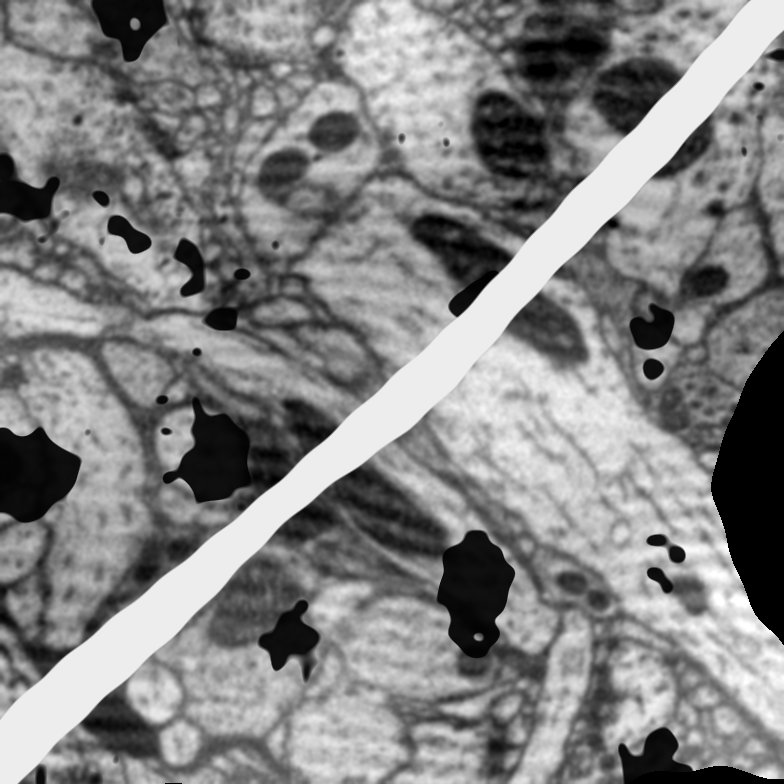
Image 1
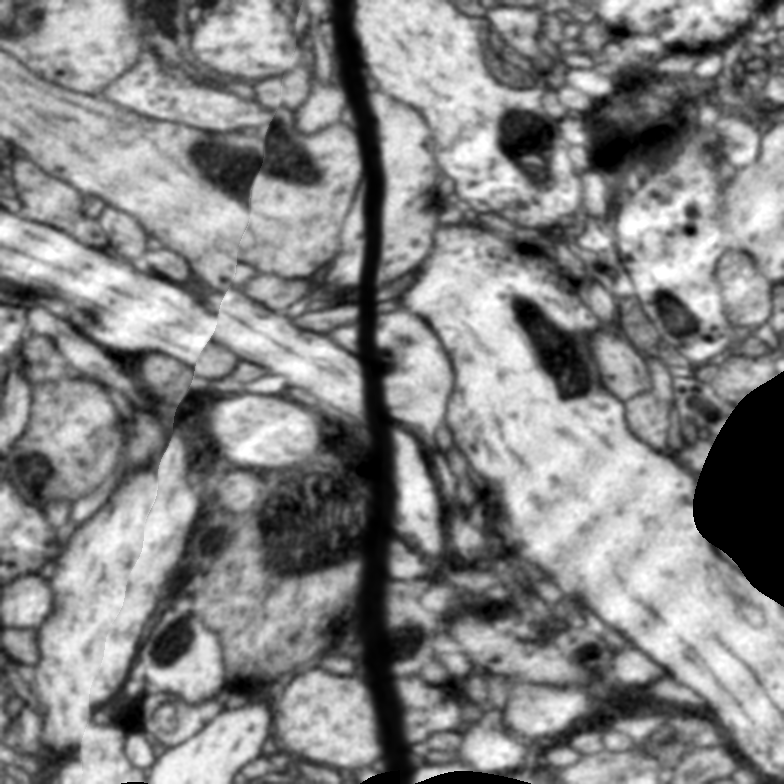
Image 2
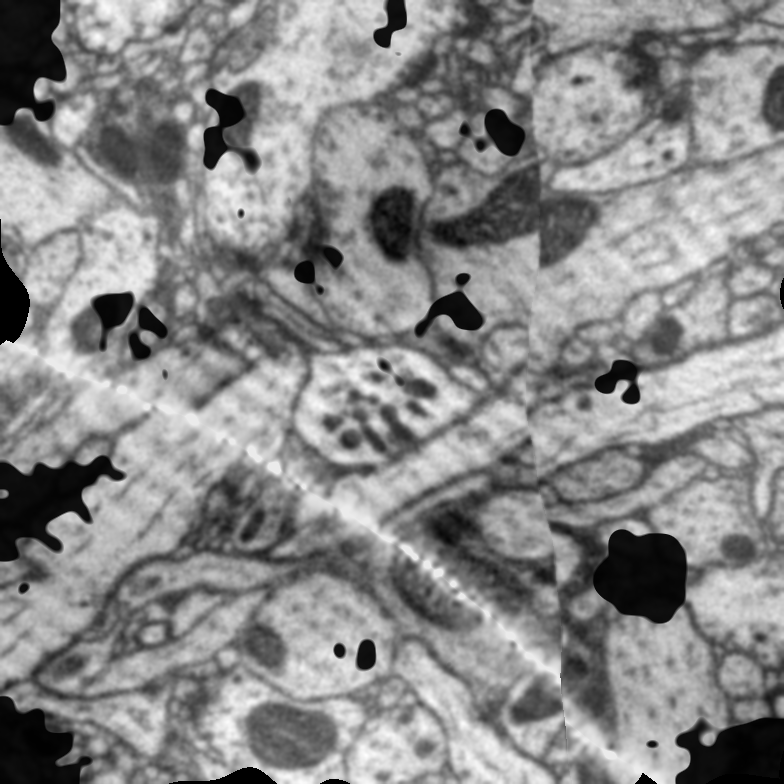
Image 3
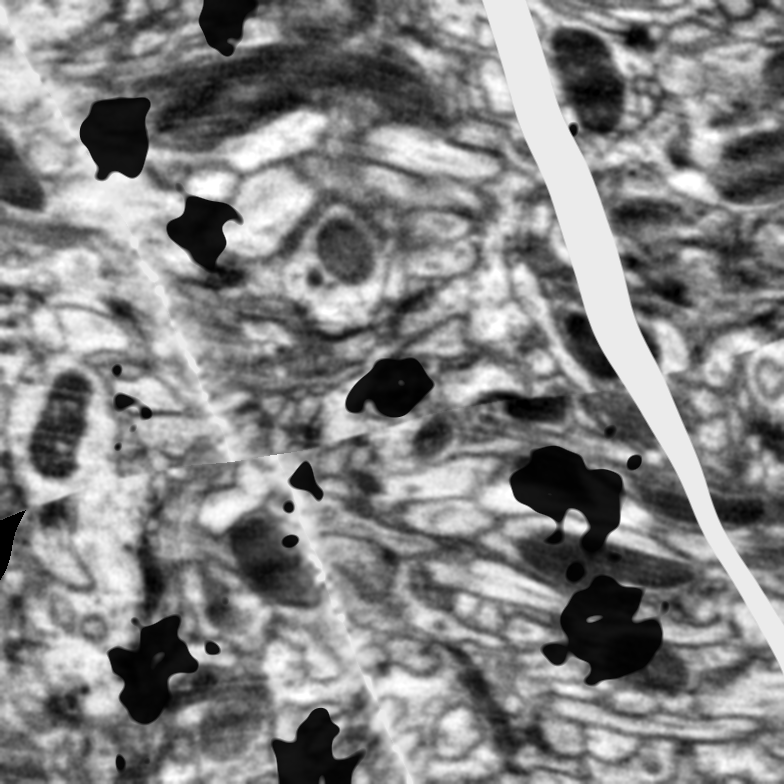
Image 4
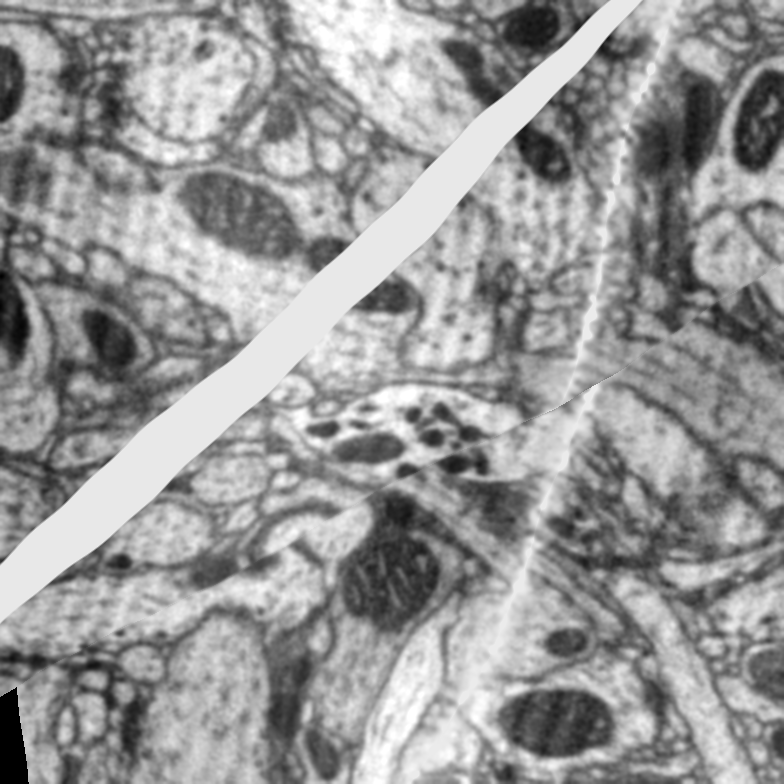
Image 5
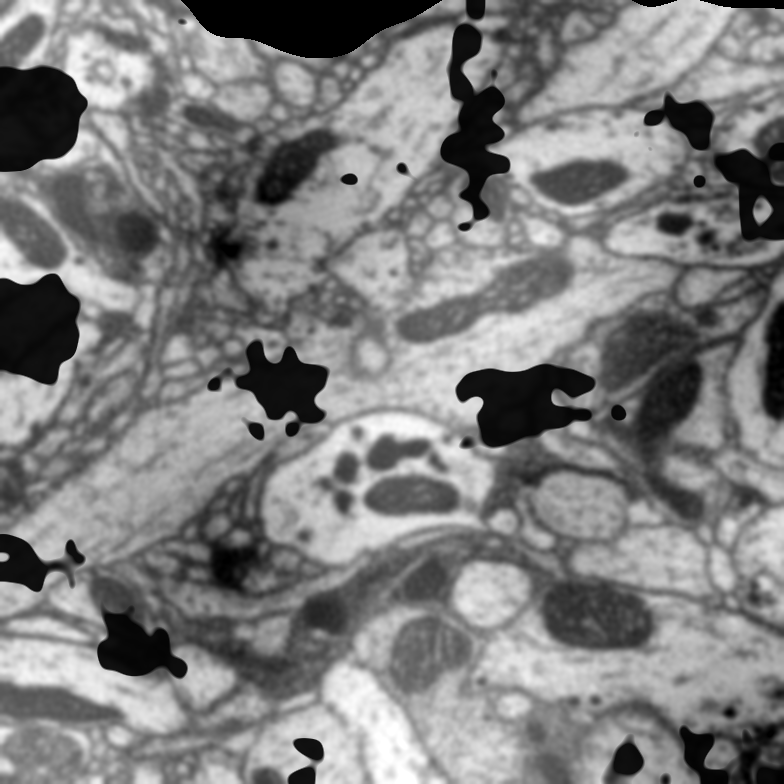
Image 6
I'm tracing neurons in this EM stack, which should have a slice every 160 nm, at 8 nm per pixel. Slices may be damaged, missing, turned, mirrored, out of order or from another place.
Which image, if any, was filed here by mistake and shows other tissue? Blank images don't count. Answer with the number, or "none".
4

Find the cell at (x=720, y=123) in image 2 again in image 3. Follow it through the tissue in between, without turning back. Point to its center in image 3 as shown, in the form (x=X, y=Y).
(x=73, y=115)

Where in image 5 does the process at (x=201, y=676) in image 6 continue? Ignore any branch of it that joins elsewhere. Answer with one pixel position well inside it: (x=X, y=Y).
(x=685, y=670)

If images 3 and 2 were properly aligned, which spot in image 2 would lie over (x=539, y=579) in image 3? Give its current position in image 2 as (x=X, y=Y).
(x=249, y=481)

